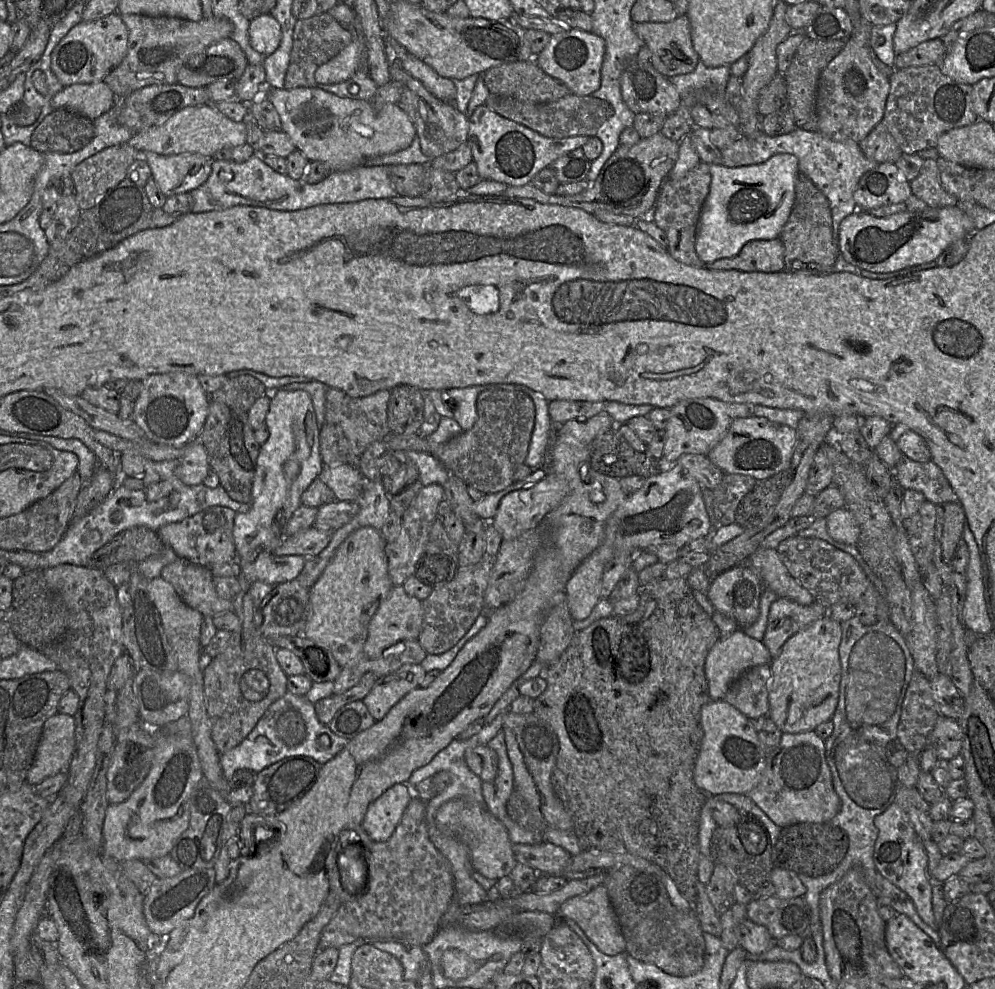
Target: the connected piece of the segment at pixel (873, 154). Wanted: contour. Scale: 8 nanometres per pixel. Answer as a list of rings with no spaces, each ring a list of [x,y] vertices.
[[[882,121],[859,142],[859,147],[868,159],[876,163],[895,163],[902,155],[900,147]]]

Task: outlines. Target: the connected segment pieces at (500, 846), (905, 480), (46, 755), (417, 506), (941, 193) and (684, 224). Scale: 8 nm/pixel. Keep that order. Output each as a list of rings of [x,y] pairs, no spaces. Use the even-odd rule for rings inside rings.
[[[462,798],[443,803],[436,812],[436,823],[464,842],[470,851],[471,864],[475,871],[490,879],[510,875],[517,861],[513,854],[513,843],[503,823],[493,816],[481,803]]]
[[[902,454],[893,471],[894,479],[903,490],[920,491],[934,505],[958,502],[943,471],[932,460],[917,462]]]
[[[56,713],[48,718],[42,730],[37,750],[27,771],[26,782],[32,786],[41,783],[44,779],[61,772],[67,772],[76,749],[75,719],[74,716]]]
[[[434,483],[423,486],[402,516],[399,536],[392,542],[386,542],[388,573],[394,586],[402,585],[410,576],[414,575],[417,562],[426,553],[429,532],[434,521],[438,519],[438,506],[443,499],[442,485]]]
[[[935,159],[923,160],[918,176],[910,181],[910,187],[912,194],[931,208],[956,206],[958,203],[958,199],[942,187]]]
[[[700,162],[678,180],[666,179],[660,188],[656,204],[650,219],[662,229],[668,239],[668,252],[677,261],[686,265],[702,268],[701,261],[695,250],[698,221],[710,191],[711,173],[709,165]]]

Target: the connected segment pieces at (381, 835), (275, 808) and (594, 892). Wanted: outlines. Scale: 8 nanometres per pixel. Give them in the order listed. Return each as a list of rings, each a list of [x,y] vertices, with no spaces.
[[[398,783],[369,804],[361,825],[374,842],[392,836],[413,796],[413,789],[407,783]]]
[[[308,756],[284,758],[255,774],[253,795],[247,804],[248,811],[258,815],[275,815],[302,798],[315,784],[322,765]]]
[[[603,884],[566,900],[557,915],[574,920],[602,953],[614,956],[626,952],[624,936]]]

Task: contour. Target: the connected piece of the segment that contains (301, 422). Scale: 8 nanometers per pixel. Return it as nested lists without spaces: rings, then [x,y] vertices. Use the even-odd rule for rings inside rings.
[[[279,389],[271,393],[270,409],[265,418],[269,429],[268,440],[261,445],[253,481],[253,503],[251,509],[237,513],[234,519],[233,537],[241,577],[249,582],[261,581],[271,585],[294,580],[302,571],[306,557],[300,555],[276,556],[274,549],[286,537],[286,526],[301,504],[301,496],[324,468],[320,453],[320,430],[310,395],[304,390]]]

